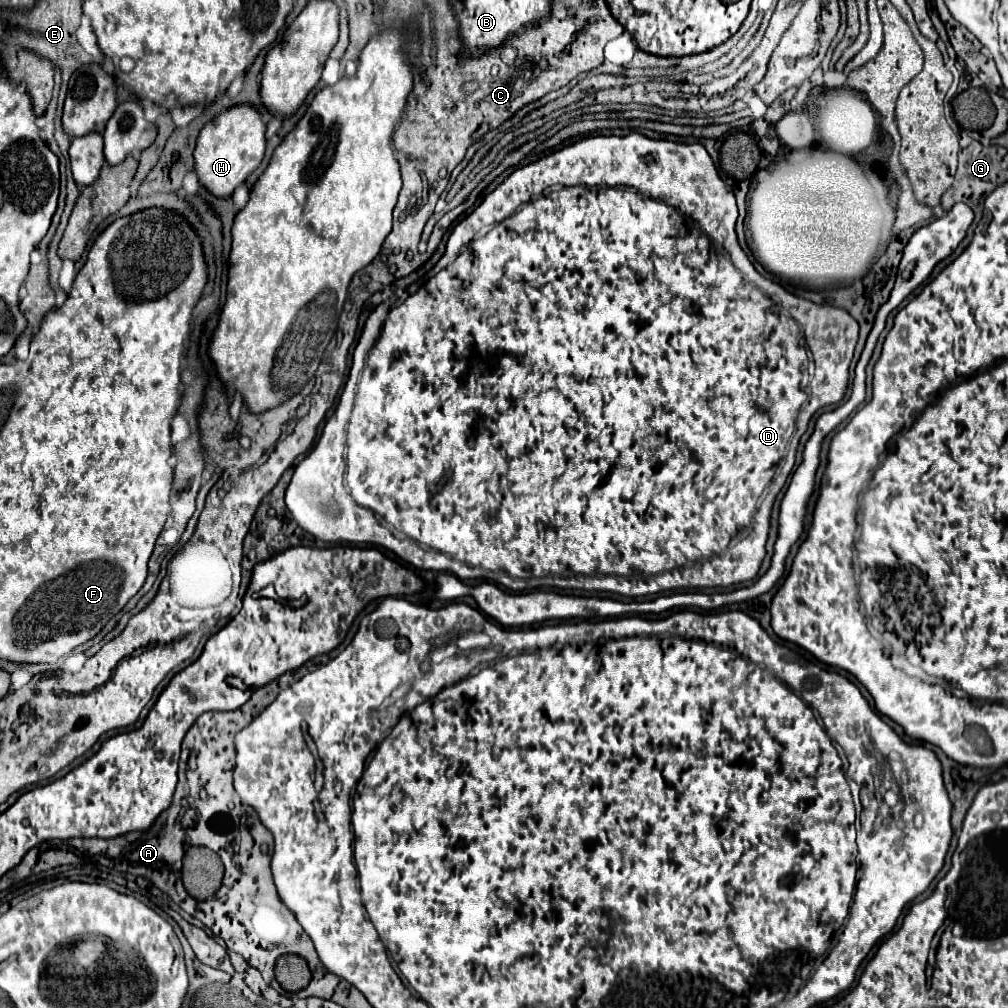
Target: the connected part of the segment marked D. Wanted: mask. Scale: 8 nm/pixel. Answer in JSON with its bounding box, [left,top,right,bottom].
[285,132,859,598]

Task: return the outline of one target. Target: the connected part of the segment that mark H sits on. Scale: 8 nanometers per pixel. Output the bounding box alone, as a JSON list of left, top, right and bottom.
[195,102,267,196]

